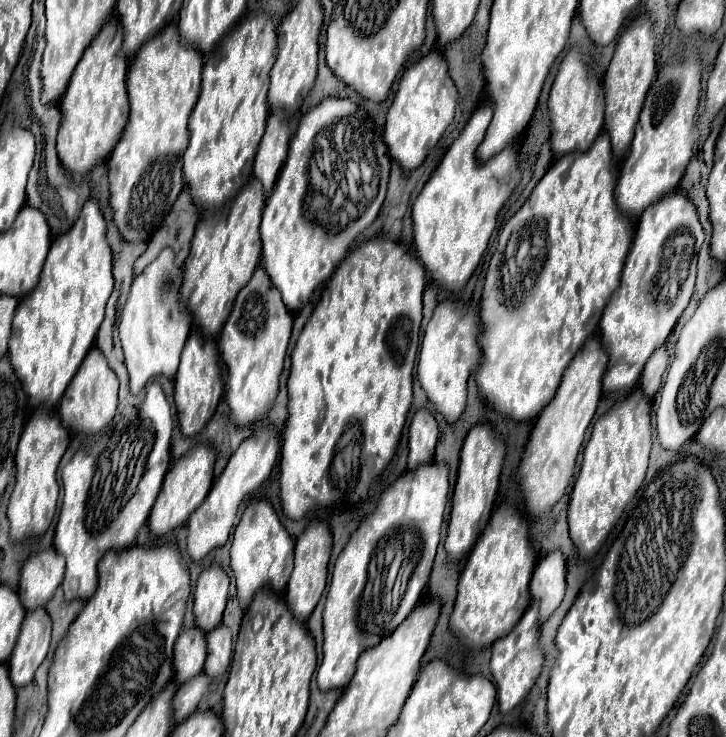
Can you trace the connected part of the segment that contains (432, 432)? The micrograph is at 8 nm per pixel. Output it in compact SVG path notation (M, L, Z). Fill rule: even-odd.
M427 408L417 410L409 426L409 460L407 460L409 470L433 462L437 438L439 428L435 416Z

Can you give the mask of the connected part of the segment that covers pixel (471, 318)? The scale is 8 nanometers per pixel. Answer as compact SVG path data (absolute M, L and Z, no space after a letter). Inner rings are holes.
M443 300L435 308L435 314L425 328L425 336L419 352L417 376L427 398L437 408L437 412L445 416L447 422L459 420L459 416L465 410L467 380L471 370L475 370L481 360L481 348L477 344L477 336L479 336L477 310L473 306L467 306L463 302L453 302L453 300Z

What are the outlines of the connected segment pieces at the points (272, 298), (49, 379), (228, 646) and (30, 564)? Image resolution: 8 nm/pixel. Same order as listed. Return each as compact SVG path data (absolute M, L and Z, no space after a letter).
M259 266L249 280L249 284L241 292L261 292L263 308L265 308L265 324L255 332L245 332L237 326L237 318L241 318L243 308L239 304L233 308L223 332L219 336L219 354L223 360L223 382L225 382L225 402L229 404L229 416L235 426L247 426L261 420L273 406L279 392L279 376L283 370L283 360L287 352L287 344L291 338L293 316L285 308L281 300L281 292L273 288L267 272Z
M89 198L73 224L73 228L51 244L49 256L45 260L41 280L37 288L17 306L13 318L13 334L9 340L9 360L21 384L25 384L25 392L29 396L29 404L33 408L55 410L61 400L69 380L75 376L87 352L93 348L97 330L105 316L105 306L113 290L113 274L111 274L111 248L105 240L105 220L99 210L95 198Z
M221 624L207 634L207 662L203 672L209 672L213 680L219 680L229 670L231 658L233 658L231 630L225 624Z
M53 548L31 556L21 570L21 584L19 584L19 598L25 610L33 612L45 606L57 586L63 582L65 574L65 558L57 554Z

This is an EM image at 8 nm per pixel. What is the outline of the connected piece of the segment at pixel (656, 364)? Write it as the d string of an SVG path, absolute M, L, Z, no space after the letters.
M661 346L653 352L653 356L645 364L645 370L641 376L641 390L645 392L645 396L653 398L657 394L657 390L661 388L661 378L663 378L667 364L669 364L667 350L665 350L665 346Z

